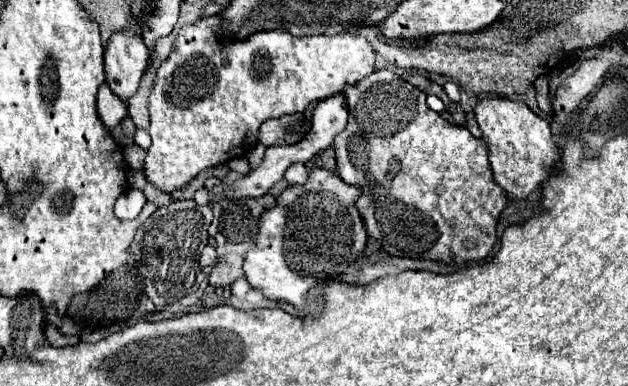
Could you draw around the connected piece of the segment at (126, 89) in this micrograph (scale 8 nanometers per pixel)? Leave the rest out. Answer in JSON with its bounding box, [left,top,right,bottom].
[104,20,148,102]

